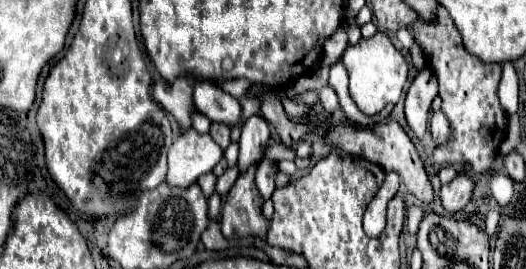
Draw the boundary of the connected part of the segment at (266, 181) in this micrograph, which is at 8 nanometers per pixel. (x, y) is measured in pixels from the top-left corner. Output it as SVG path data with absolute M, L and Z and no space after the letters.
M265 157L261 163L259 163L259 169L257 169L257 177L255 177L255 183L259 187L259 193L263 195L263 199L269 199L275 191L275 177L277 177L277 161Z

